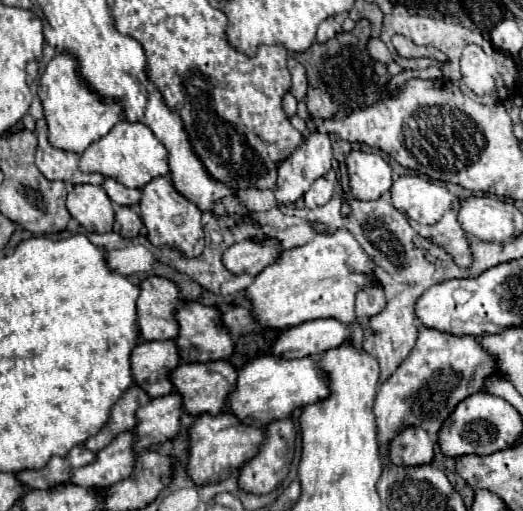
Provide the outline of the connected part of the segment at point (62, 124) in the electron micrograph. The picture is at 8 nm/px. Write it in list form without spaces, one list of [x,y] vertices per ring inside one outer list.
[[[58,53],[40,77],[38,97],[44,105],[44,117],[48,123],[48,139],[54,147],[64,151],[82,153],[90,143],[104,137],[122,117],[122,103],[118,99],[104,101],[98,93],[90,91],[86,81],[80,77],[78,61],[70,53]]]

